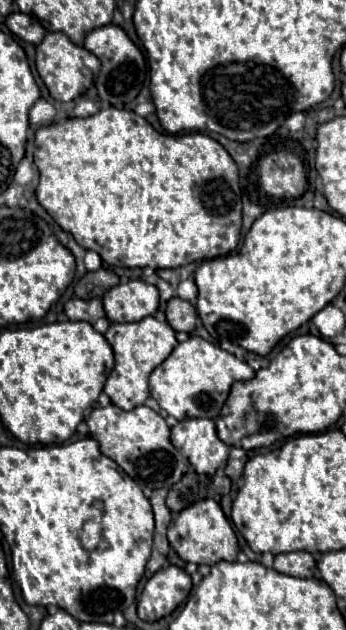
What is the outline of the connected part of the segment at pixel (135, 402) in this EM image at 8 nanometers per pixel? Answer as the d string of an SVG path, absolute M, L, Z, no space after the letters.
M154 316L142 318L138 322L126 322L126 324L112 324L108 328L108 332L104 334L104 338L108 340L108 344L114 350L114 368L104 384L104 392L108 394L108 398L112 400L112 404L116 404L122 410L132 410L140 404L146 402L148 398L148 376L150 372L160 366L170 352L174 350L176 336L174 330L170 328L168 322L158 322Z

